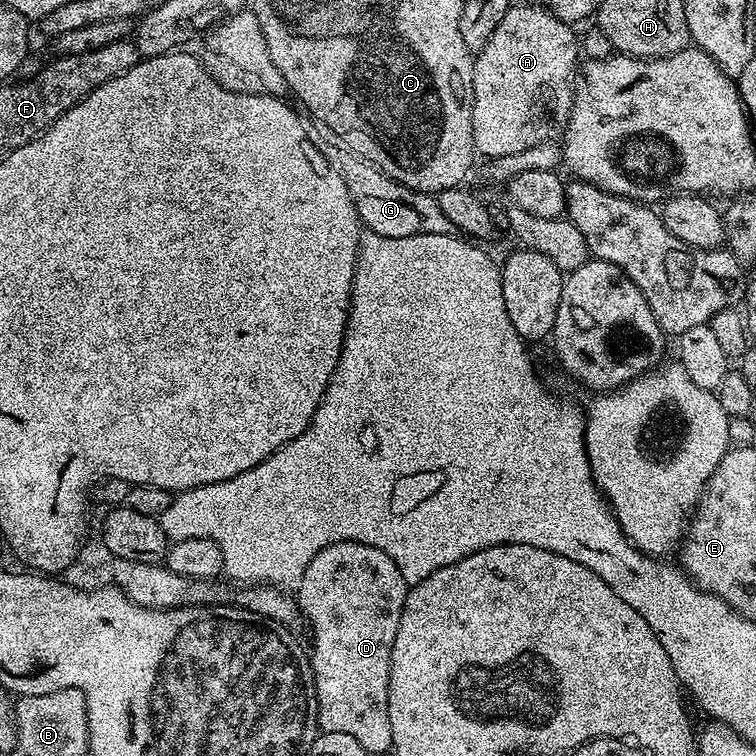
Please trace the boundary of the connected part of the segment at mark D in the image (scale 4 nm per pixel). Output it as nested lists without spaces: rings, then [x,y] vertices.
[[[338,542],[314,554],[314,562],[306,566],[302,582],[294,589],[294,599],[300,605],[303,623],[308,623],[312,631],[310,659],[318,698],[319,731],[350,734],[350,738],[358,741],[358,746],[370,754],[387,753],[392,747],[388,709],[390,654],[409,587],[390,554],[382,554],[382,550],[358,542]]]

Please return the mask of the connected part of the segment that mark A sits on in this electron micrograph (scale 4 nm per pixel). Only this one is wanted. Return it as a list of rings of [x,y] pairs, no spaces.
[[[513,3],[490,42],[475,53],[472,66],[474,146],[481,157],[518,154],[549,135],[540,100],[548,104],[556,92],[567,93],[578,68],[578,36],[567,24],[539,3]]]

